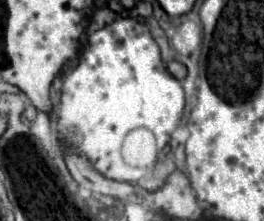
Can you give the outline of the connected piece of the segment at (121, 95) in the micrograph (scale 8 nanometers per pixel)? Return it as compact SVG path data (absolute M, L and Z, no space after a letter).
M116 17L110 25L88 37L78 65L68 71L66 77L62 75L56 121L64 129L80 129L84 141L74 153L80 157L84 155L100 175L114 181L134 183L144 177L148 169L136 169L124 163L120 153L124 137L132 129L146 127L156 135L158 147L164 147L170 141L172 131L178 127L182 111L182 83L168 73L160 57L160 47L152 39L148 25L134 17Z

